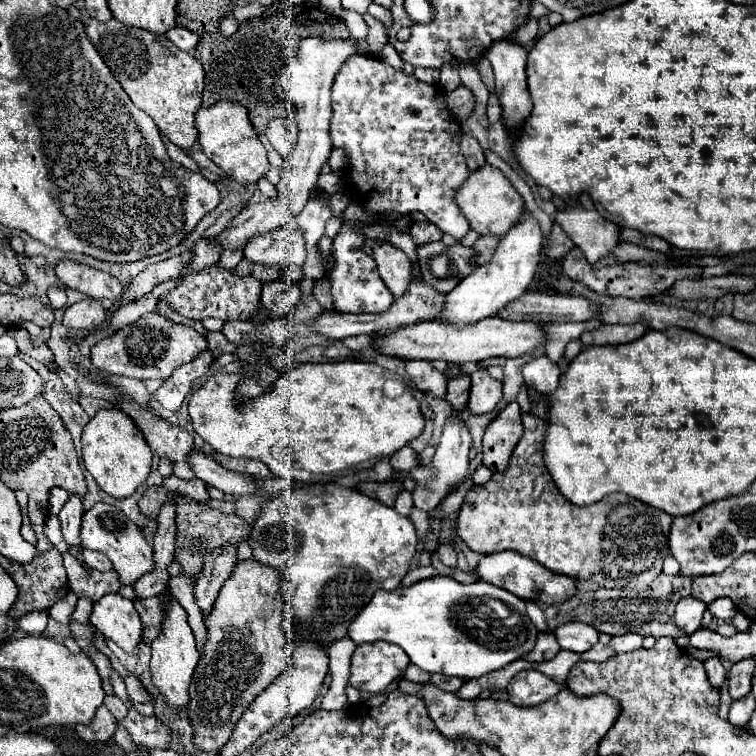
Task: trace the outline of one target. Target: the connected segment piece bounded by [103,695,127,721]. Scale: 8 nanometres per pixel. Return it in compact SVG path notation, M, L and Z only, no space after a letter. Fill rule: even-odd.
M107 695L103 705L117 717L117 721L121 721L127 715L127 707L121 703L121 699L117 695Z

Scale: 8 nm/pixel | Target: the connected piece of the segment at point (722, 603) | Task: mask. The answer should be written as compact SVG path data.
M719 597L719 599L711 601L711 603L707 605L707 609L709 609L711 615L717 617L717 619L733 619L733 617L737 615L737 607L735 607L733 601L727 599L727 597Z

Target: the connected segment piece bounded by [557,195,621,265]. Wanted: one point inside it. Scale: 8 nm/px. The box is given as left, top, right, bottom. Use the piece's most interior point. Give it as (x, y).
(598, 237)

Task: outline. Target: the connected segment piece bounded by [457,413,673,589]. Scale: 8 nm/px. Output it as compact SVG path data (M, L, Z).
M525 413L523 427L525 433L511 455L509 467L503 473L493 475L489 483L473 487L463 501L463 507L457 517L457 533L469 545L469 549L481 555L511 549L541 563L549 571L573 577L577 581L591 581L607 589L623 587L627 581L639 575L651 575L649 581L655 581L655 577L661 573L665 557L669 555L667 537L673 517L661 509L627 497L625 493L607 495L605 499L589 507L573 505L559 493L543 463L543 441L547 433L547 423L531 413Z

